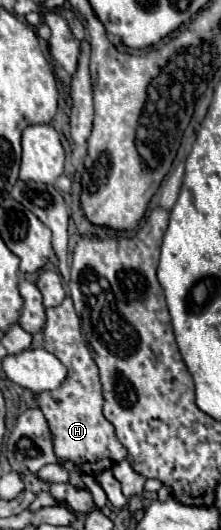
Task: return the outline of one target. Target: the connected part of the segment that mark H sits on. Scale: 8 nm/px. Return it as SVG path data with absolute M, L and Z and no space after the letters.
M69 295L57 307L45 309L43 347L55 357L59 357L59 361L67 367L67 377L57 389L35 393L35 401L49 423L55 457L61 463L63 461L75 463L75 469L83 475L97 477L101 471L123 461L127 457L127 449L119 443L119 439L115 437L113 425L101 413L103 393L101 393L97 365L91 357L91 351L81 341L79 327L81 323Z

